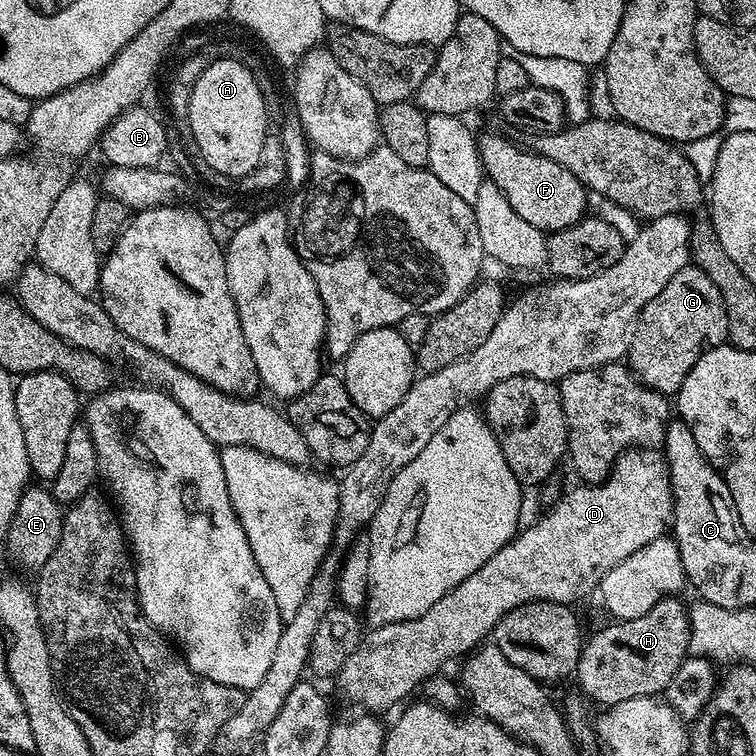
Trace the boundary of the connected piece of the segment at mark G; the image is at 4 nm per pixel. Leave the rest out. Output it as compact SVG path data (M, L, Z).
M689 266L678 270L670 282L645 308L640 311L639 317L634 325L634 331L630 336L628 355L626 357L627 367L631 368L633 376L647 388L653 388L656 392L674 394L686 382L686 374L698 362L698 358L706 349L719 348L728 340L728 319L726 318L726 306L722 302L722 294L710 278L706 278L704 271L695 266Z

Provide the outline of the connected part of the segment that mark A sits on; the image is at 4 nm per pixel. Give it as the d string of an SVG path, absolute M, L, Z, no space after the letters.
M243 59L220 60L207 66L206 70L194 82L194 90L190 96L189 124L194 132L194 139L198 142L201 157L213 167L218 174L231 178L239 178L250 174L254 166L262 158L262 142L270 131L270 117L263 102L261 81L244 65Z

